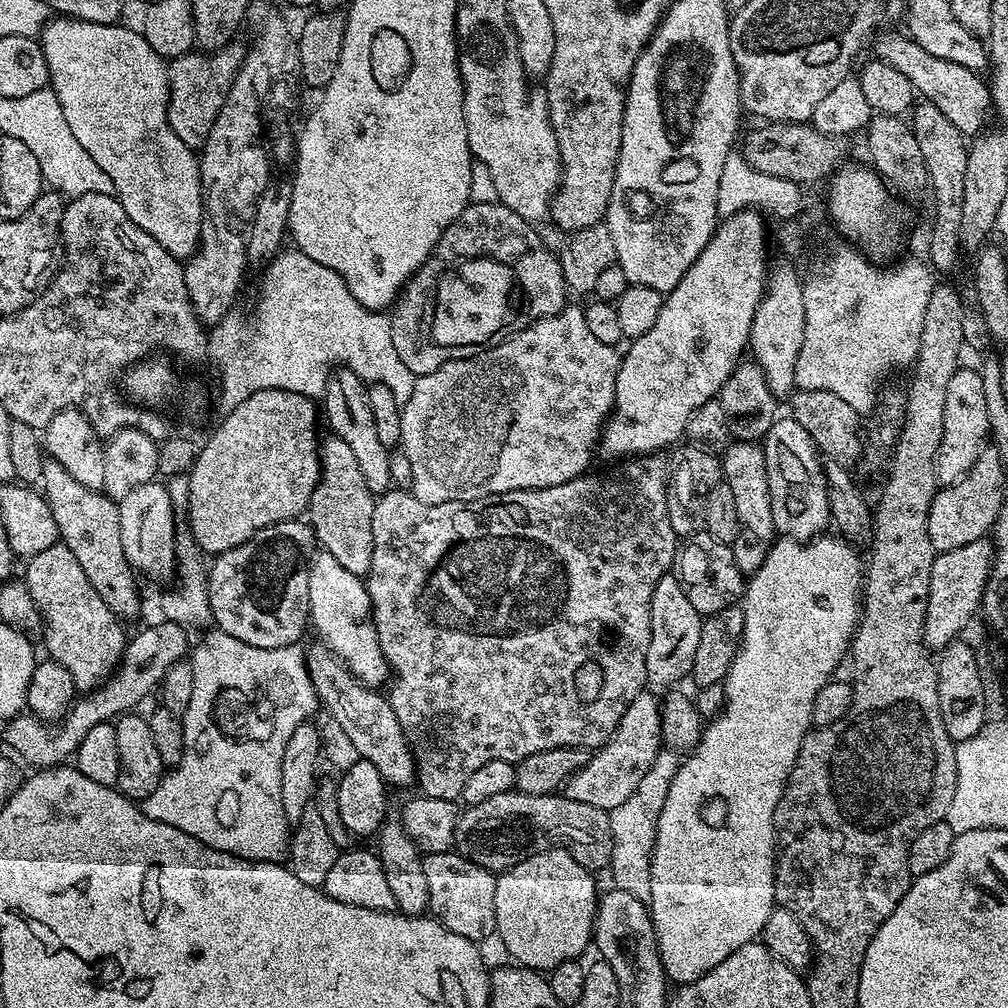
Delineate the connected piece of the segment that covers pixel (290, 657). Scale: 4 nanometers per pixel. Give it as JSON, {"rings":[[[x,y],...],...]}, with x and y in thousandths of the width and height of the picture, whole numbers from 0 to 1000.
{"rings":[[[209,625],[198,636],[193,636],[188,647],[188,658],[192,665],[192,688],[188,691],[188,700],[183,705],[183,750],[178,758],[174,759],[159,775],[157,784],[149,788],[141,801],[143,806],[151,813],[163,815],[165,819],[171,819],[188,827],[188,831],[196,831],[204,839],[212,843],[220,843],[224,847],[238,849],[241,853],[269,853],[278,855],[283,852],[288,832],[288,814],[284,812],[284,804],[280,804],[280,748],[284,744],[284,736],[288,736],[288,728],[296,724],[298,718],[307,717],[309,708],[315,702],[312,677],[306,668],[306,656],[304,647],[298,639],[289,639],[279,643],[257,643],[248,641],[244,637],[236,637],[236,633],[228,633],[228,629],[217,625]]]}

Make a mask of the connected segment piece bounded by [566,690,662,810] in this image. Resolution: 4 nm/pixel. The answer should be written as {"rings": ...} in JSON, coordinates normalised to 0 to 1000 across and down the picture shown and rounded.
{"rings":[[[647,685],[635,687],[629,696],[617,708],[617,712],[611,721],[611,727],[601,735],[595,742],[590,743],[583,751],[583,758],[571,766],[563,776],[562,788],[569,796],[581,796],[581,800],[589,800],[606,804],[617,800],[641,764],[645,764],[645,756],[649,756],[651,749],[657,745],[657,716],[655,715],[655,694]]]}

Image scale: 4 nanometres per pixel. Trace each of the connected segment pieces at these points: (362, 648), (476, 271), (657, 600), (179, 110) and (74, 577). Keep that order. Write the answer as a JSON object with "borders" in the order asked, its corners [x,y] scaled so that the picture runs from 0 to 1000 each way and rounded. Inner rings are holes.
{"borders":[[[[317,546],[310,553],[308,562],[308,597],[306,598],[306,609],[308,612],[309,622],[313,623],[316,634],[322,643],[330,651],[336,653],[348,667],[357,674],[359,679],[367,683],[376,684],[377,678],[384,676],[387,671],[387,664],[383,653],[379,649],[379,641],[375,637],[373,621],[369,618],[369,598],[365,592],[364,578],[358,572],[347,569],[331,555],[331,550]]],[[[470,260],[446,272],[438,282],[437,294],[431,294],[429,298],[433,335],[440,341],[458,341],[482,335],[496,323],[496,317],[500,313],[502,288],[504,270],[488,260]]],[[[664,569],[659,571],[654,577],[653,581],[649,581],[649,593],[645,601],[645,641],[641,645],[641,669],[643,670],[642,678],[647,679],[667,679],[663,681],[671,681],[675,674],[682,672],[686,668],[688,661],[688,649],[692,646],[692,629],[694,628],[694,620],[696,613],[692,609],[692,605],[688,605],[688,601],[685,601],[685,593],[681,593],[681,589],[677,589],[677,581],[673,578],[670,570]]],[[[231,42],[212,52],[191,50],[167,63],[167,120],[173,133],[177,133],[187,147],[201,148],[206,140],[212,117],[216,117],[216,109],[220,109],[220,101],[224,101],[243,51],[241,43]]],[[[55,540],[50,546],[34,550],[27,560],[22,578],[40,606],[47,650],[65,661],[80,688],[98,683],[123,652],[124,620],[112,609],[109,601],[97,593],[97,585],[89,581],[77,554],[69,550],[64,540]]]]}

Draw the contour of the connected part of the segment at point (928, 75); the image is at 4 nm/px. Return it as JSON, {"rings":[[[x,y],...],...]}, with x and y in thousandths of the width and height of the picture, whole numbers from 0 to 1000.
{"rings":[[[877,32],[870,35],[868,59],[878,60],[887,69],[899,73],[903,77],[906,88],[913,91],[920,102],[931,105],[956,136],[964,137],[981,122],[984,111],[984,95],[979,82],[972,80],[972,71],[963,71],[958,65],[950,65],[950,62],[938,62],[938,58],[927,58],[920,50],[915,50],[900,35],[892,36],[889,32]]]}

